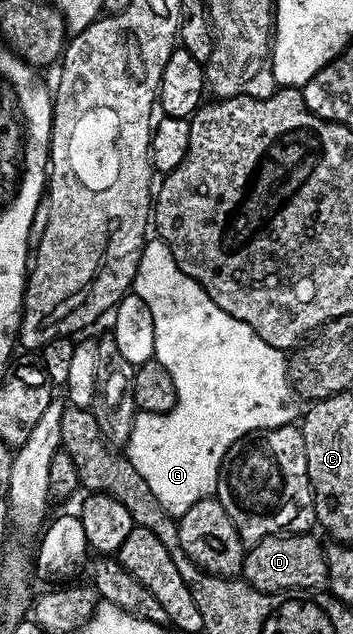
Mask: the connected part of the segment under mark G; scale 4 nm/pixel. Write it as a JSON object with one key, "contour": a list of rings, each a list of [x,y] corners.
{"contour":[[[150,239],[142,246],[132,291],[140,295],[140,299],[148,303],[148,311],[152,311],[152,327],[156,331],[153,360],[159,361],[168,375],[172,375],[172,383],[176,383],[176,403],[170,413],[135,412],[124,453],[130,458],[132,467],[144,475],[152,495],[160,499],[160,507],[177,519],[188,511],[188,507],[200,503],[200,499],[217,494],[218,472],[232,443],[260,429],[275,429],[297,422],[300,408],[290,401],[292,382],[288,376],[287,354],[264,343],[248,323],[234,319],[228,311],[220,311],[204,287],[180,271],[165,241]]]}

